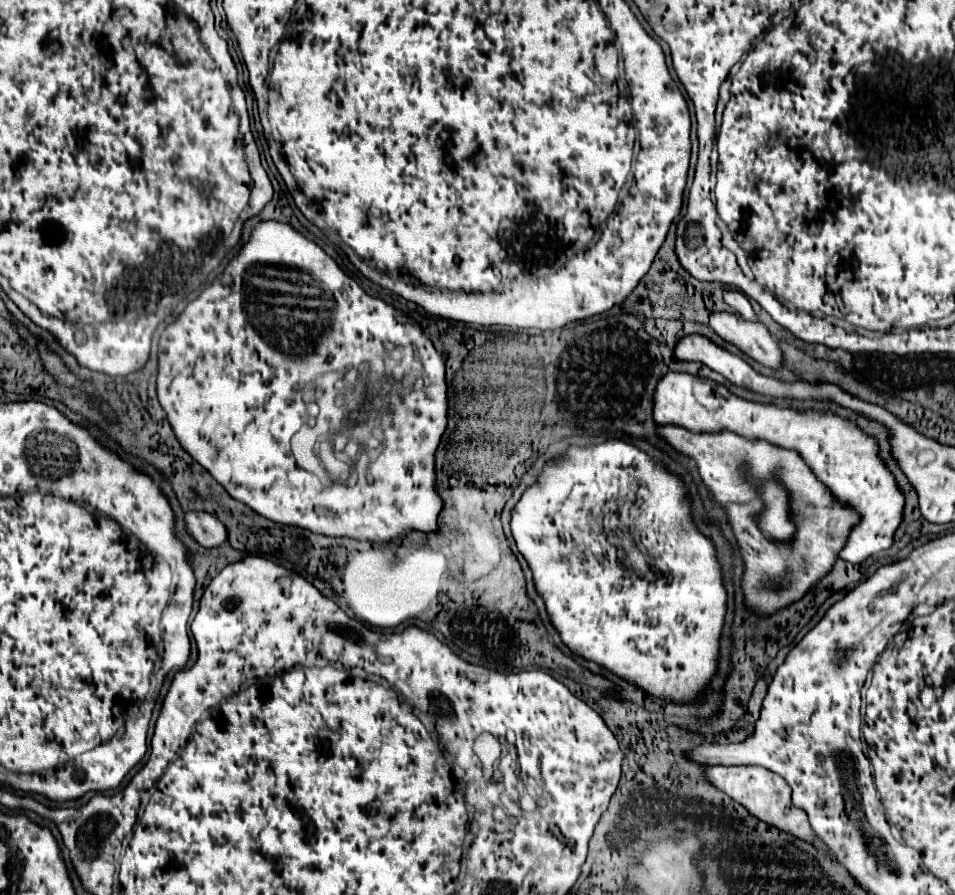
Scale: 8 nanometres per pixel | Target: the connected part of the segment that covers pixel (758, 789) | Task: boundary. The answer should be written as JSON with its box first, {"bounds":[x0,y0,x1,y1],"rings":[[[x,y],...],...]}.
{"bounds":[706,765,830,855],"rings":[[[716,765],[716,767],[708,767],[708,769],[706,769],[706,775],[708,775],[710,783],[714,783],[720,791],[724,791],[726,795],[730,795],[730,797],[732,797],[734,801],[738,801],[740,805],[744,805],[752,815],[756,815],[756,817],[762,819],[764,823],[774,825],[774,827],[778,827],[780,831],[790,833],[790,835],[794,835],[796,839],[810,843],[812,847],[820,849],[824,855],[830,855],[828,845],[822,843],[822,841],[814,835],[814,831],[812,831],[810,823],[808,823],[806,811],[802,811],[800,807],[796,807],[796,805],[792,803],[792,799],[790,799],[790,787],[788,787],[788,783],[786,783],[780,775],[776,775],[776,773],[772,773],[772,771],[764,769],[764,767],[752,767],[752,765],[736,765],[736,767]]]}

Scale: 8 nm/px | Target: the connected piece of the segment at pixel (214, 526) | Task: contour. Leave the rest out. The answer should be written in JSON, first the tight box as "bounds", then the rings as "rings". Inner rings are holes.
{"bounds":[186,511,226,547],"rings":[[[190,511],[186,513],[186,525],[188,525],[190,535],[202,547],[218,547],[226,543],[226,527],[212,513]]]}

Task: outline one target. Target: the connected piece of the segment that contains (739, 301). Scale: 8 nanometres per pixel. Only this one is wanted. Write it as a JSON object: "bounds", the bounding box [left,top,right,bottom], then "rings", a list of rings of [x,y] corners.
{"bounds":[724,291,758,321],"rings":[[[724,291],[724,301],[726,301],[742,319],[746,319],[746,321],[758,321],[758,317],[756,317],[750,301],[748,301],[742,293],[738,293],[738,291]]]}

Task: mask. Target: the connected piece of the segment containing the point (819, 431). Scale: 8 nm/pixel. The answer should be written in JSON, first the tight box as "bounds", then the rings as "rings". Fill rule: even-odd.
{"bounds":[654,373,904,563],"rings":[[[668,373],[658,385],[654,393],[654,421],[660,425],[680,425],[692,433],[720,433],[732,431],[746,439],[762,439],[770,445],[792,449],[800,453],[804,463],[808,463],[810,471],[816,475],[820,483],[848,509],[858,513],[858,521],[850,531],[848,541],[838,551],[838,557],[850,563],[862,563],[866,557],[876,551],[888,549],[894,539],[894,531],[902,521],[904,495],[896,485],[894,475],[886,469],[886,465],[878,457],[878,445],[866,433],[862,433],[850,421],[836,417],[832,413],[816,413],[816,411],[794,411],[782,409],[776,405],[752,403],[732,395],[724,385],[714,381],[694,379],[688,373]],[[694,383],[708,383],[718,399],[718,409],[710,411],[694,397]]]}

